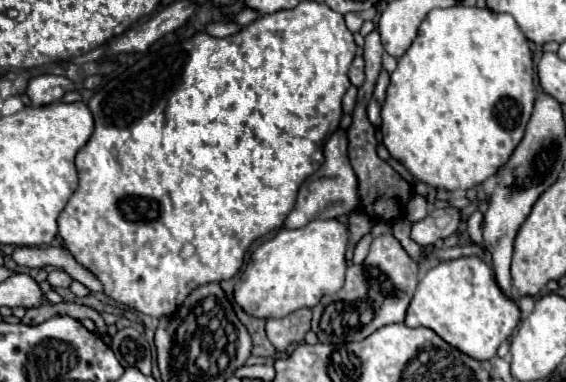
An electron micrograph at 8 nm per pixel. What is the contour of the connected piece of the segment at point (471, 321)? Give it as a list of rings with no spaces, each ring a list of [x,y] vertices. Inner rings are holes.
[[[460,257],[460,259],[452,259],[452,261],[444,261],[436,267],[432,267],[418,283],[416,293],[410,301],[408,313],[406,313],[406,325],[408,327],[428,327],[432,331],[436,331],[446,343],[450,343],[452,347],[460,349],[462,353],[474,357],[474,359],[492,359],[498,351],[498,347],[512,337],[516,325],[522,319],[522,311],[518,307],[518,301],[508,297],[506,293],[502,293],[502,289],[498,289],[498,283],[494,281],[494,271],[490,269],[490,265],[486,265],[480,257]]]

